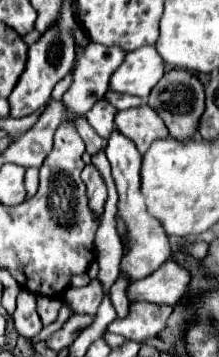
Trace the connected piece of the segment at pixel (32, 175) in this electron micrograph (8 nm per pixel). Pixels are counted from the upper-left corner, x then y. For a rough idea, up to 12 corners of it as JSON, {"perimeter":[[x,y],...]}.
{"perimeter":[[37,168],[25,173],[26,199],[35,195],[39,187]]}

